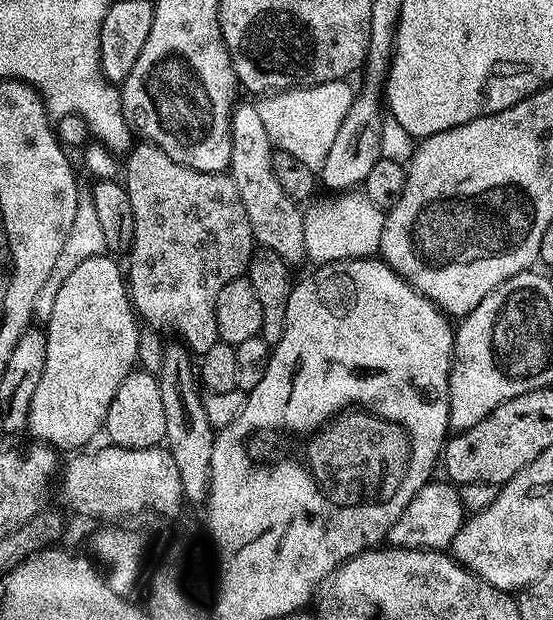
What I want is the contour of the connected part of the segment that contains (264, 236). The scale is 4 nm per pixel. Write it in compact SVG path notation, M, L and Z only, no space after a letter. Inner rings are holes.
M256 104L233 106L230 115L230 138L232 139L232 155L228 175L236 183L240 191L240 199L244 203L244 211L248 211L248 223L252 223L255 242L261 248L276 251L280 259L297 263L306 257L304 247L304 213L299 202L293 201L280 187L280 179L276 179L274 170L274 154L276 148L268 137L267 128L257 111Z

